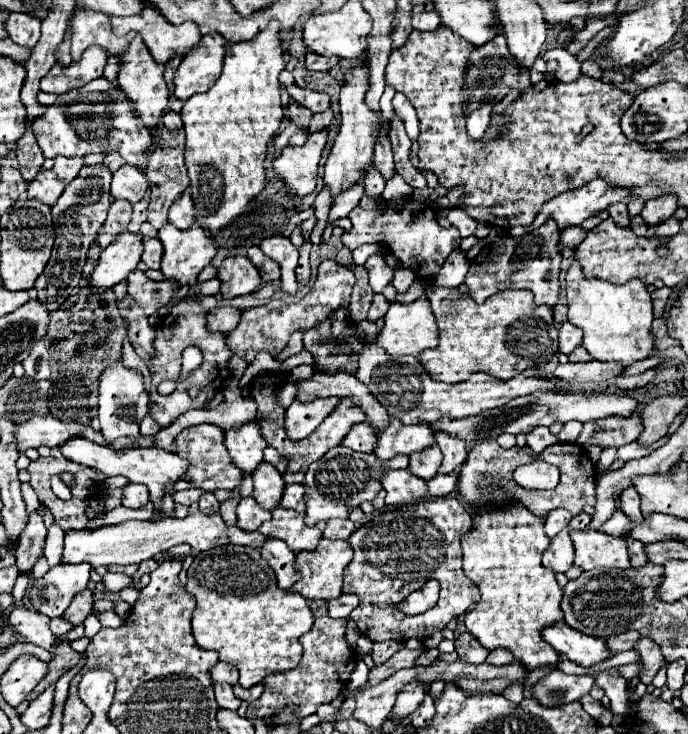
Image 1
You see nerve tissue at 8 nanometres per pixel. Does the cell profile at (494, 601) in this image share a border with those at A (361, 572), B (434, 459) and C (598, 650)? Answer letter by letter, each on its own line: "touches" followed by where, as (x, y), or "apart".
A: touches (462, 566)
B: apart
C: touches (545, 639)

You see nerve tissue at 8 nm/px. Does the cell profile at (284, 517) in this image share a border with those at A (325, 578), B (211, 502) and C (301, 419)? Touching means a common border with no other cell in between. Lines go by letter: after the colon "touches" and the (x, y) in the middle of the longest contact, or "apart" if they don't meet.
A: touches (310, 551)
B: apart
C: apart

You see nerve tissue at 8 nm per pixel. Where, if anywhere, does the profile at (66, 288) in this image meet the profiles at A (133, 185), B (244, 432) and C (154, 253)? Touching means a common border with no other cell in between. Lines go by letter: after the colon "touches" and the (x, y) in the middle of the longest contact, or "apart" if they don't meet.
A: touches (109, 185)
B: apart
C: apart

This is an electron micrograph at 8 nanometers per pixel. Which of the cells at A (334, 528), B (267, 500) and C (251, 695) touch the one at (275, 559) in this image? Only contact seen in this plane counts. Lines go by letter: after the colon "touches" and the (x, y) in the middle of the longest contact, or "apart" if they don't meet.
A: apart
B: apart
C: apart

